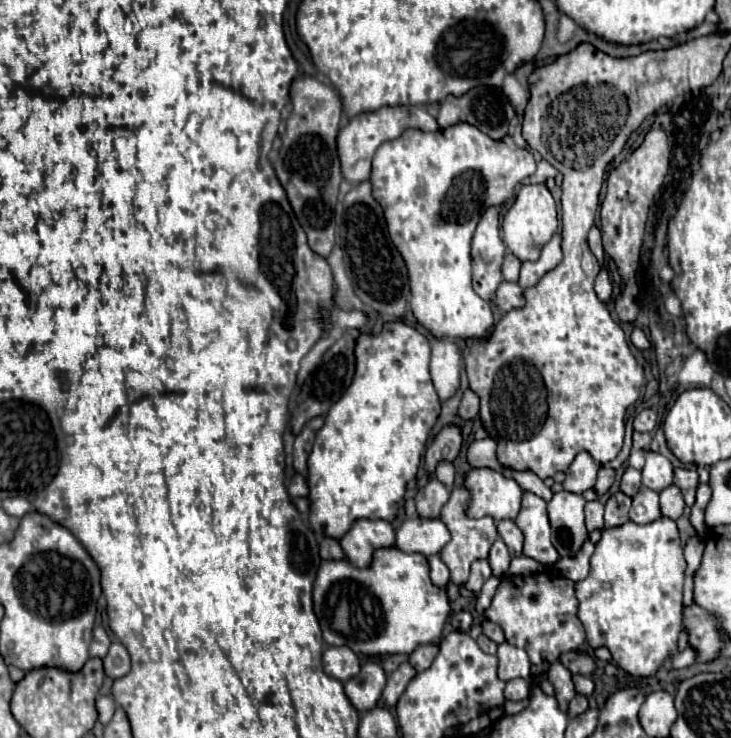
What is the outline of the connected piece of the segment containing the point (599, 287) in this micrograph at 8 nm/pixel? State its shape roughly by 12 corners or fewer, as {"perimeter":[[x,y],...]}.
{"perimeter":[[606,271],[596,277],[596,293],[602,301],[612,297]]}

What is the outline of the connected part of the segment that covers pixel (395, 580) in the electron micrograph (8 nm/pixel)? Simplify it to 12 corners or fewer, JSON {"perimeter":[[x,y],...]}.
{"perimeter":[[422,553],[322,561],[328,645],[412,653],[438,643],[446,587]]}

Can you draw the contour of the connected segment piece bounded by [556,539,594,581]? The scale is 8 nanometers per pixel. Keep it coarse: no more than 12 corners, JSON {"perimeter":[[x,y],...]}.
{"perimeter":[[584,541],[574,557],[562,557],[556,567],[572,581],[590,573],[594,545]]}

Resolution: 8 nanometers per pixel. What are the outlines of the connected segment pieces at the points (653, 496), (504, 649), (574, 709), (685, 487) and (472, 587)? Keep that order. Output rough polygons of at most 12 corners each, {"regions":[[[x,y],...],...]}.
{"regions":[[[656,491],[632,497],[630,521],[644,525],[662,517]],[[498,645],[498,677],[530,679],[524,649]],[[576,695],[570,701],[568,717],[576,717],[588,709],[588,699]],[[674,469],[674,483],[682,489],[688,507],[696,501],[698,473]],[[486,559],[472,563],[466,589],[480,593],[484,581],[492,575]]]}

